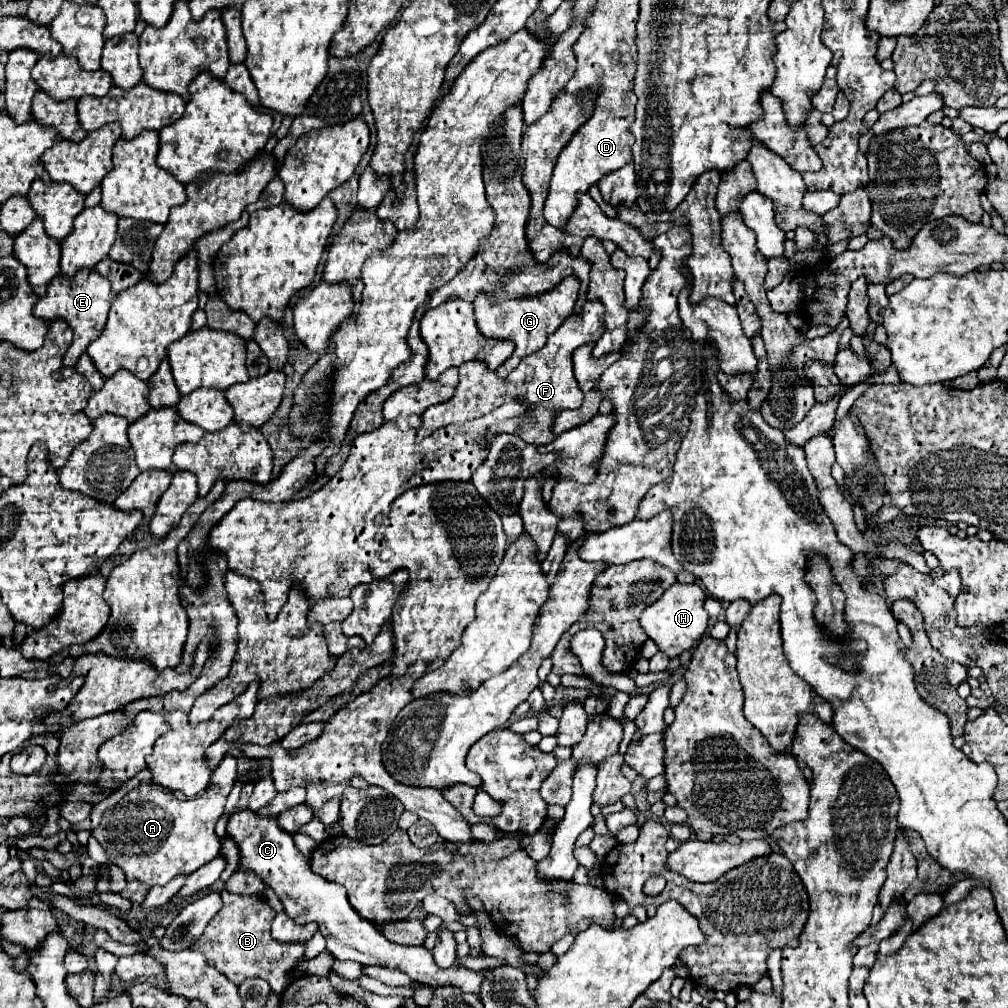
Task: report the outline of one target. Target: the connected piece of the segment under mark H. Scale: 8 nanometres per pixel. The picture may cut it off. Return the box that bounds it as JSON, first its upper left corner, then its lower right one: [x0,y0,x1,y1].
[640,583,708,659]

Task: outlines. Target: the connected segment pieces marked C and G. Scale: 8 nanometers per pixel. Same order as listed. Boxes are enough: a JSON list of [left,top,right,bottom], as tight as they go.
[[226,809,486,993],[474,277,580,377]]

